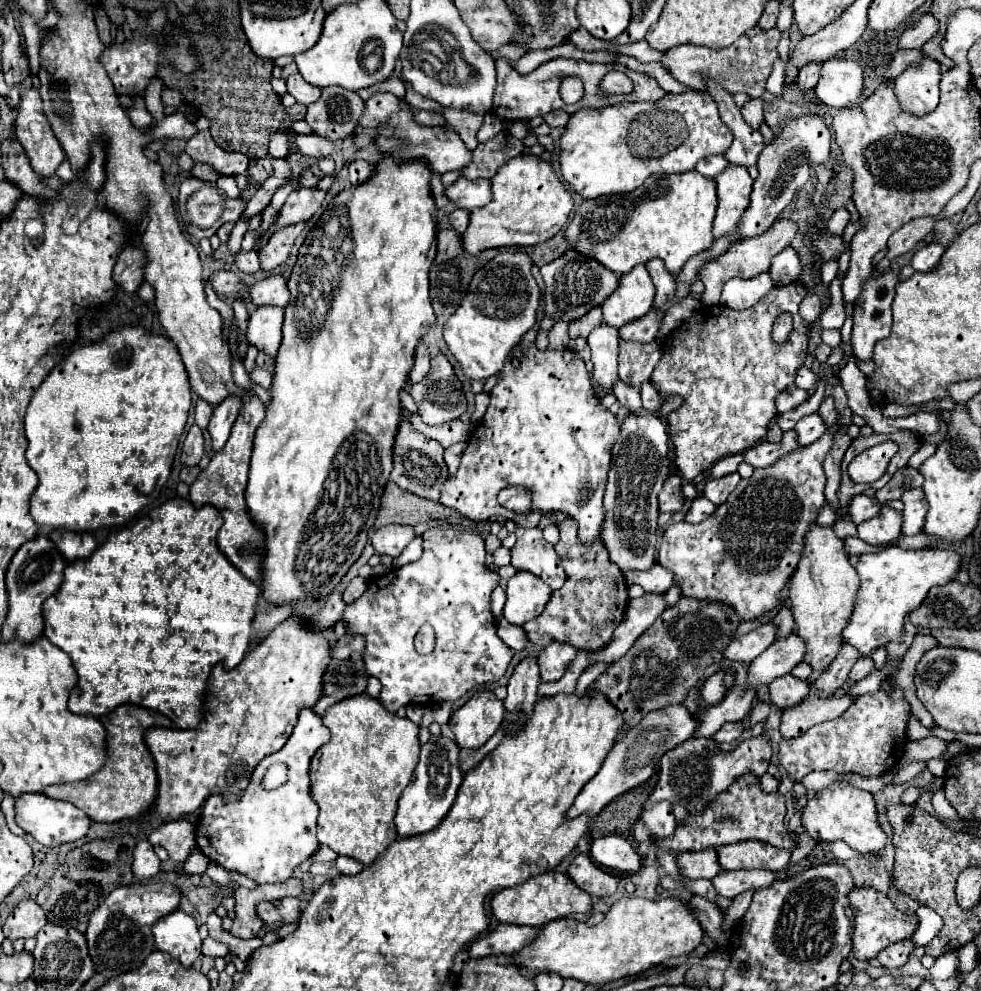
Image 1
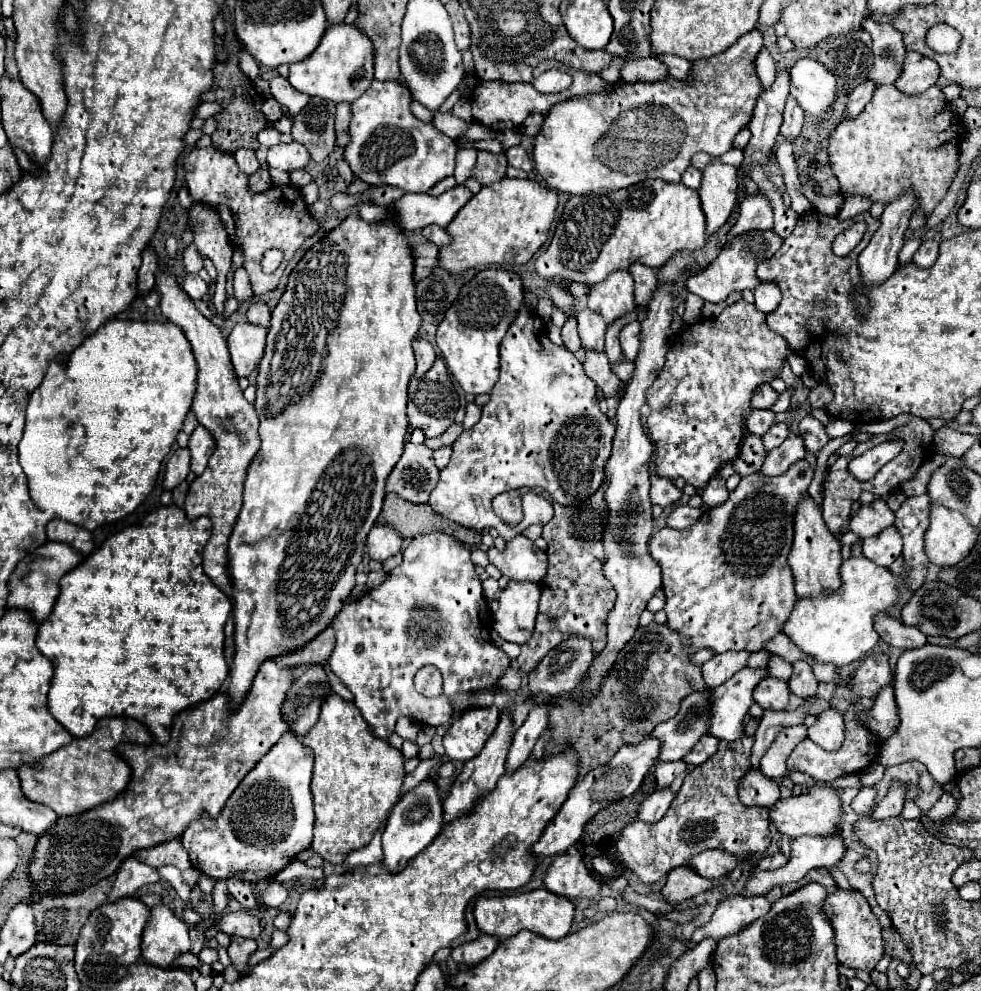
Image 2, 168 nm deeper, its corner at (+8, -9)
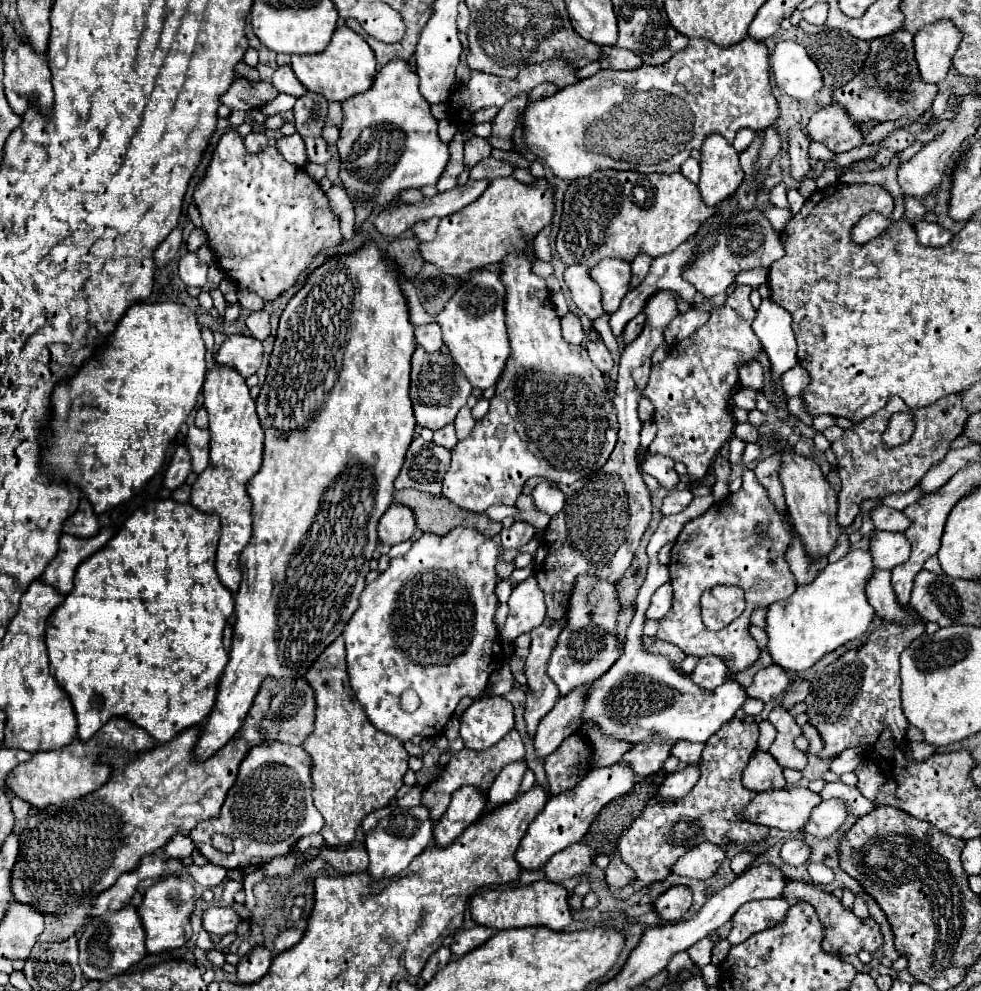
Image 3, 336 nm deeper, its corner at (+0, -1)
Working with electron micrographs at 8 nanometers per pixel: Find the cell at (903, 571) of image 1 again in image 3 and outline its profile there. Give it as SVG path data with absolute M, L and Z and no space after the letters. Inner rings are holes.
M850 550L844 558L828 564L826 570L806 586L798 586L790 598L774 602L766 612L768 654L774 664L786 672L804 672L822 656L838 646L862 638L874 618L874 608L868 604L864 584L874 572L870 552Z

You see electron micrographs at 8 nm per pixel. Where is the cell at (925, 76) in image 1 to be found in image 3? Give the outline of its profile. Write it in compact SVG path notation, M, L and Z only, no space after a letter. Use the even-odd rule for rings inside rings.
M948 20L928 24L914 36L916 62L924 82L938 84L946 78L960 40L960 30Z

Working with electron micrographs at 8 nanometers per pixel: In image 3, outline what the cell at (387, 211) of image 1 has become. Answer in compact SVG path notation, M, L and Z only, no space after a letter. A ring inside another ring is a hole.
M368 244L362 250L358 250L352 256L346 258L330 258L326 264L322 264L318 270L314 270L304 288L288 302L280 316L280 326L278 334L274 340L274 350L270 356L270 366L266 374L266 382L260 390L260 396L256 400L256 412L260 418L260 424L264 428L264 460L260 470L252 476L248 482L248 496L252 502L252 540L242 552L242 568L244 574L248 576L248 590L240 590L236 594L236 624L234 624L234 636L232 636L232 650L228 656L228 664L218 680L218 696L214 702L214 708L210 710L208 718L200 726L200 736L194 746L194 760L202 762L216 754L242 726L254 696L260 690L260 684L264 682L266 676L274 680L296 680L304 678L306 670L314 664L314 660L330 646L346 628L348 620L352 614L358 610L358 598L366 586L366 574L370 572L370 560L372 552L378 544L378 534L376 526L382 518L382 514L388 510L394 498L394 480L400 474L404 454L414 438L414 428L416 420L412 414L412 402L408 396L410 388L410 358L416 346L414 338L414 328L408 320L408 304L406 298L400 290L402 276L386 258L380 256L380 250L376 244Z

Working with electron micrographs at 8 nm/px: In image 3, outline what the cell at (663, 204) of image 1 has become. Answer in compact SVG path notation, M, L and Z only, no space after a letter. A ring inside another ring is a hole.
M596 170L586 178L572 180L564 190L564 212L556 236L556 254L566 266L576 262L588 268L592 268L602 258L622 258L630 262L640 252L656 258L658 254L668 254L670 250L674 250L674 246L686 242L686 238L694 234L710 214L714 214L714 208L704 204L698 186L682 178L680 172L640 174L640 172Z

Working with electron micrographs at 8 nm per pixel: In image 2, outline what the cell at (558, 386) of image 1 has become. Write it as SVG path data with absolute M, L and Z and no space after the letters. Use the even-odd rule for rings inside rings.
M522 304L518 318L500 344L500 376L490 392L490 402L482 408L480 422L474 428L464 430L452 444L452 460L440 472L440 482L432 490L428 504L444 518L470 530L482 532L494 528L506 542L514 540L526 526L513 527L496 514L490 514L490 498L510 488L540 488L562 506L580 506L604 482L602 466L610 456L614 430L614 422L610 422L598 408L598 390L584 374L582 364L572 352L552 344L546 336L544 320Z

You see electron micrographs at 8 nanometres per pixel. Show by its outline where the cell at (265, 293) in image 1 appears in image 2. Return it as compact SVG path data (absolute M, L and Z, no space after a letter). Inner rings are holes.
M250 302L248 304L248 312L246 312L246 316L248 316L248 322L252 322L252 324L260 324L260 326L270 326L270 308L268 308L268 304L266 302Z

